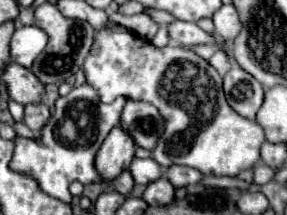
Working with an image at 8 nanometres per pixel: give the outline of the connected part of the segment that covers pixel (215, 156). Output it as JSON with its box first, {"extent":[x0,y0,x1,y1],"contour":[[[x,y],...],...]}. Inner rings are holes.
{"extent":[82,24,264,176],"contour":[[[108,24],[96,34],[82,68],[86,82],[98,92],[102,102],[124,96],[156,106],[166,124],[152,150],[152,158],[162,168],[176,164],[196,168],[202,174],[238,176],[260,160],[260,144],[264,142],[262,126],[228,106],[222,76],[194,50],[184,46],[156,48],[150,40],[132,34],[126,26]]]}

